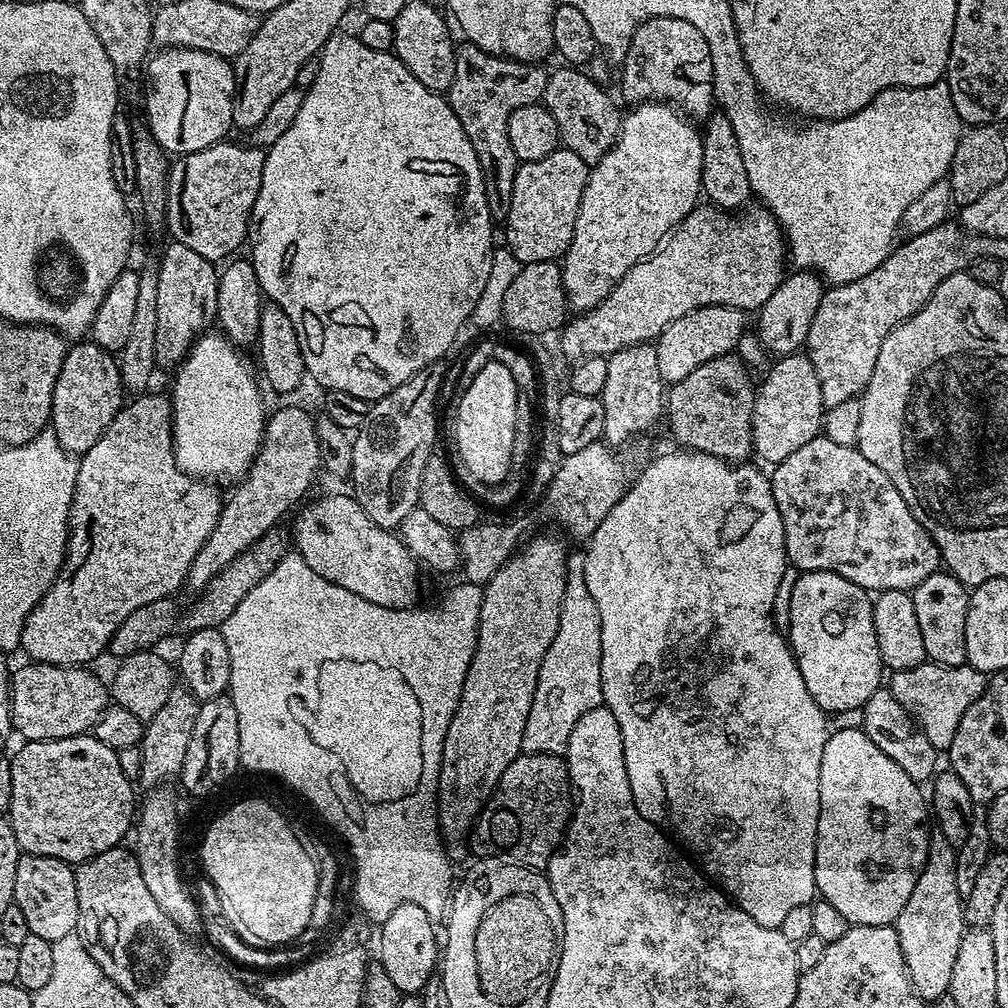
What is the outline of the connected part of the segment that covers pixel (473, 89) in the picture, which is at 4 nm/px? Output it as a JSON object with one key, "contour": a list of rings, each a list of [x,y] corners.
{"contour":[[[467,42],[456,49],[454,82],[448,87],[446,99],[454,114],[458,114],[462,130],[466,130],[474,146],[474,154],[478,154],[478,166],[482,166],[486,186],[486,202],[493,221],[502,222],[508,217],[518,167],[508,133],[510,114],[522,106],[541,103],[549,75],[549,69],[539,63],[527,64],[509,60],[507,56],[495,56]]]}

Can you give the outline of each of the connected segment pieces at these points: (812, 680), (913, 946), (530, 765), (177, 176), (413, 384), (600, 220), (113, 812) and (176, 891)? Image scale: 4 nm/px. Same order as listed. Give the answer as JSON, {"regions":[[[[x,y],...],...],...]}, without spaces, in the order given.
{"regions":[[[[800,572],[790,599],[786,639],[802,670],[810,698],[825,714],[863,708],[870,694],[882,686],[878,638],[874,634],[872,600],[854,582],[833,572]]],[[[939,830],[933,831],[928,838],[928,861],[914,882],[914,890],[902,906],[894,925],[898,942],[902,946],[904,965],[908,967],[908,977],[920,999],[925,1002],[937,1000],[947,993],[950,974],[954,971],[958,946],[966,931],[964,906],[958,894],[956,877],[956,848]]],[[[550,753],[522,754],[506,766],[498,786],[476,817],[470,833],[472,848],[480,858],[507,858],[526,868],[544,870],[552,853],[560,847],[574,811],[568,761]]],[[[221,142],[197,152],[185,152],[179,158],[173,159],[168,169],[167,235],[172,235],[171,239],[175,243],[190,246],[190,250],[195,250],[202,254],[202,258],[213,262],[227,261],[235,253],[232,251],[240,243],[245,243],[248,223],[252,221],[254,202],[262,186],[262,170],[266,155],[263,148],[249,146],[247,143],[228,143]]],[[[437,362],[414,374],[381,400],[369,407],[366,422],[351,437],[353,470],[351,491],[366,510],[370,522],[389,530],[399,529],[400,523],[420,503],[422,470],[434,455],[436,444],[436,399],[444,380],[443,363]]],[[[663,102],[637,104],[631,111],[629,116],[627,113],[621,119],[620,133],[612,149],[597,164],[591,165],[574,226],[574,238],[562,257],[568,303],[580,314],[601,304],[626,270],[651,256],[672,229],[678,227],[702,200],[700,183],[704,138],[701,129],[673,105]]],[[[91,734],[82,736],[71,736],[70,738],[58,738],[57,740],[30,740],[19,745],[16,756],[11,757],[12,777],[14,778],[14,794],[10,806],[6,810],[6,815],[12,822],[12,829],[16,835],[21,849],[30,856],[49,856],[65,860],[67,864],[79,866],[85,860],[94,858],[106,850],[117,847],[124,835],[129,835],[134,824],[134,784],[122,774],[122,766],[118,766],[118,751],[115,748],[106,746],[106,742],[98,742],[98,738]]],[[[156,795],[148,800],[148,804],[144,807],[144,817],[135,821],[134,836],[135,832],[136,848],[134,847],[134,855],[138,866],[142,870],[142,882],[146,882],[146,890],[150,890],[150,895],[154,898],[154,902],[158,902],[160,909],[178,925],[181,932],[185,934],[199,933],[202,928],[202,913],[200,914],[199,910],[196,909],[196,904],[192,901],[191,894],[184,889],[186,888],[186,880],[177,879],[175,859],[177,847],[175,846],[176,826],[173,819],[172,801],[168,799],[168,796]]]]}

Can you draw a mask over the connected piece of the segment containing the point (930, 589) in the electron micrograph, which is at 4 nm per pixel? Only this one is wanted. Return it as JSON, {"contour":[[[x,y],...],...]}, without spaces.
{"contour":[[[938,570],[930,578],[911,591],[914,602],[914,614],[918,617],[918,630],[922,630],[922,646],[926,646],[926,657],[931,663],[950,666],[962,666],[966,662],[966,610],[968,609],[969,589],[958,577],[947,570]]]}

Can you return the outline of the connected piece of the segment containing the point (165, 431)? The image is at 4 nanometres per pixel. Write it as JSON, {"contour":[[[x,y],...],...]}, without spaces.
{"contour":[[[140,394],[135,398],[129,399],[120,409],[120,413],[106,426],[102,438],[90,446],[80,457],[78,466],[78,482],[72,495],[72,505],[70,506],[70,518],[68,519],[68,552],[64,556],[64,564],[60,567],[60,573],[56,575],[56,581],[46,590],[46,594],[40,600],[38,606],[34,606],[32,613],[24,619],[22,626],[22,638],[20,639],[20,648],[25,652],[29,661],[38,664],[62,664],[65,666],[88,666],[91,660],[99,652],[103,653],[107,649],[110,638],[114,630],[138,606],[146,606],[150,602],[167,600],[187,581],[190,562],[194,562],[194,554],[202,550],[202,542],[210,538],[210,530],[220,517],[222,507],[222,492],[215,483],[207,480],[197,480],[195,476],[186,474],[178,466],[178,462],[172,453],[172,405],[169,397],[148,396],[149,394]]]}

